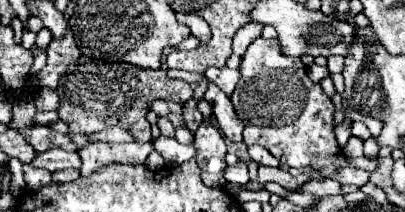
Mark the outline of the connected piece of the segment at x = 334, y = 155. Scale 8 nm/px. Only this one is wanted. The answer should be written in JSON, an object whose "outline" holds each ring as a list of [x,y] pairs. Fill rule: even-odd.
{"outline":[[[257,38],[241,56],[241,80],[231,96],[237,116],[245,122],[243,138],[247,146],[259,144],[267,148],[281,164],[295,168],[311,166],[341,184],[365,186],[369,172],[353,168],[343,158],[335,134],[335,106],[323,88],[309,80],[301,58],[285,56],[279,50],[279,40]]]}

